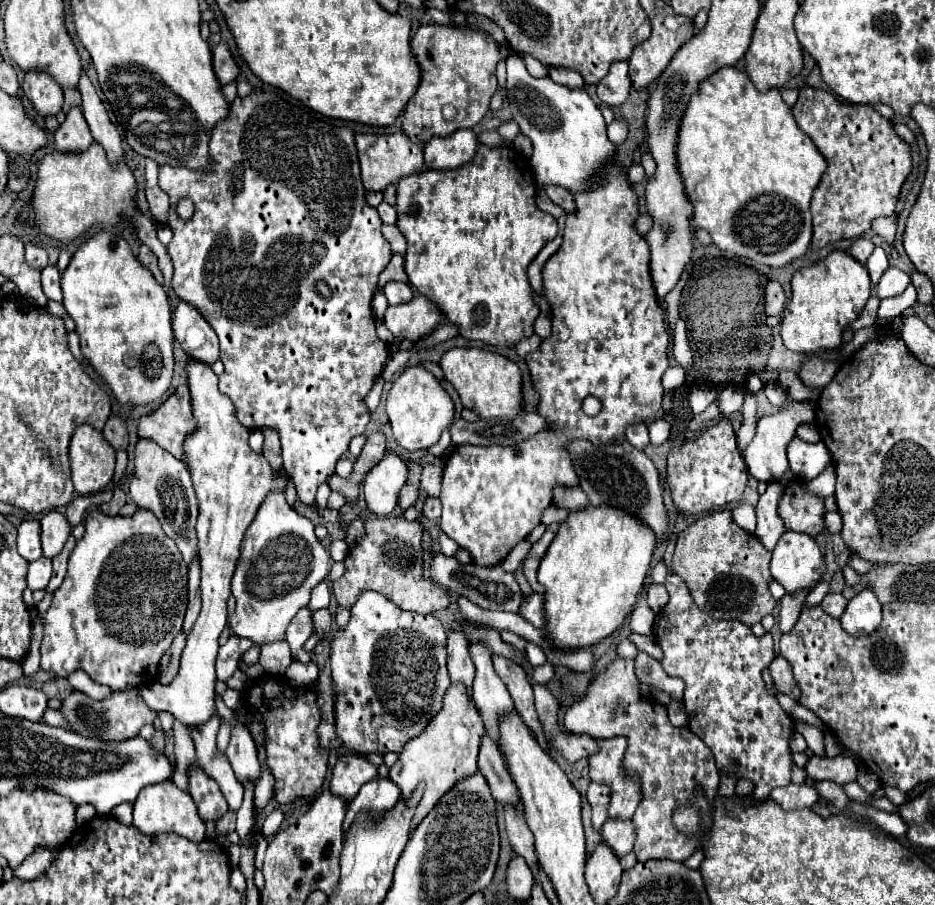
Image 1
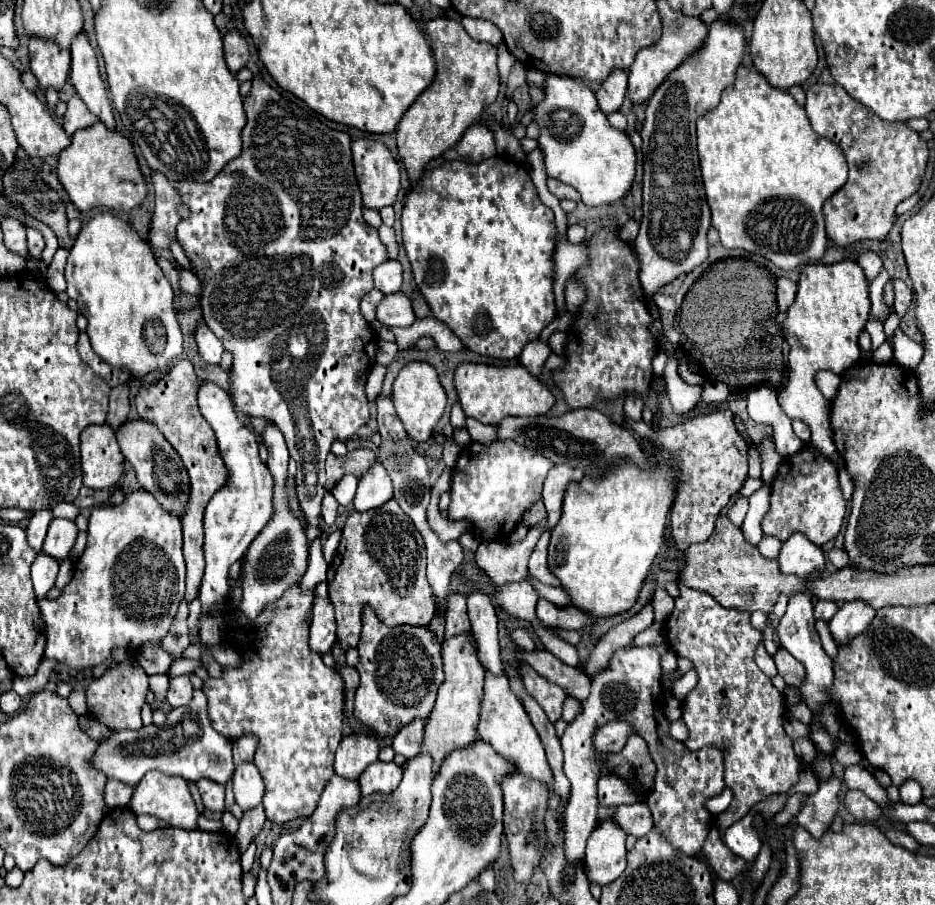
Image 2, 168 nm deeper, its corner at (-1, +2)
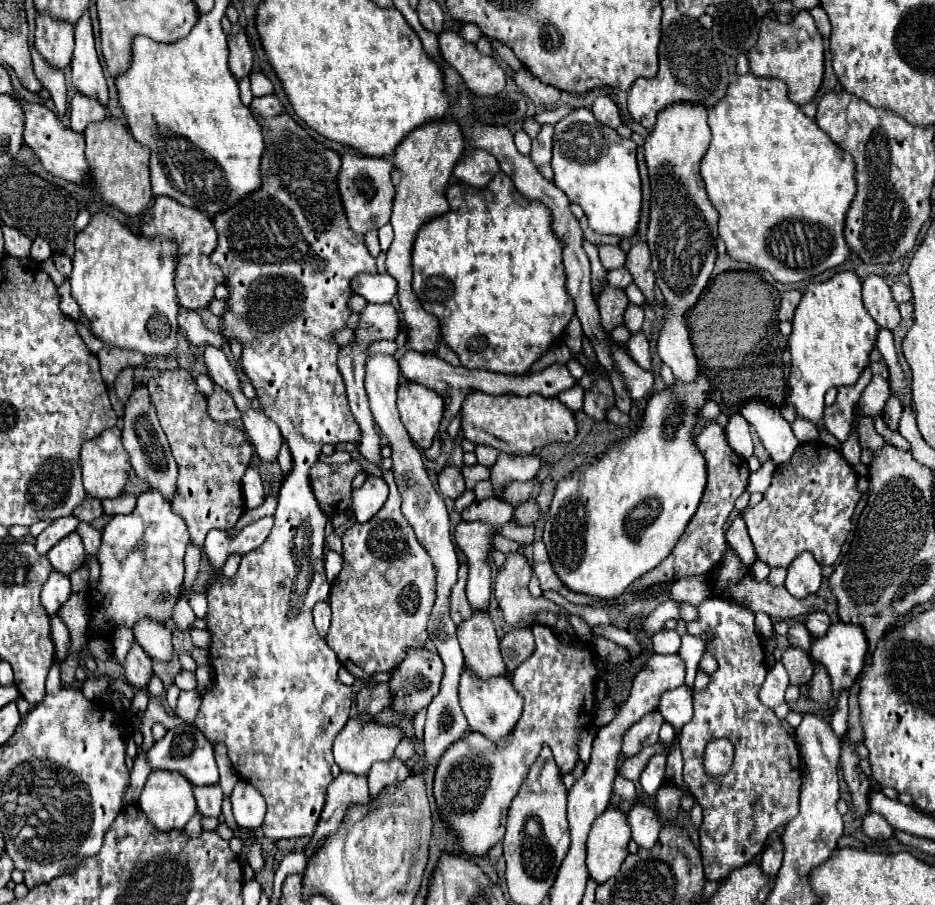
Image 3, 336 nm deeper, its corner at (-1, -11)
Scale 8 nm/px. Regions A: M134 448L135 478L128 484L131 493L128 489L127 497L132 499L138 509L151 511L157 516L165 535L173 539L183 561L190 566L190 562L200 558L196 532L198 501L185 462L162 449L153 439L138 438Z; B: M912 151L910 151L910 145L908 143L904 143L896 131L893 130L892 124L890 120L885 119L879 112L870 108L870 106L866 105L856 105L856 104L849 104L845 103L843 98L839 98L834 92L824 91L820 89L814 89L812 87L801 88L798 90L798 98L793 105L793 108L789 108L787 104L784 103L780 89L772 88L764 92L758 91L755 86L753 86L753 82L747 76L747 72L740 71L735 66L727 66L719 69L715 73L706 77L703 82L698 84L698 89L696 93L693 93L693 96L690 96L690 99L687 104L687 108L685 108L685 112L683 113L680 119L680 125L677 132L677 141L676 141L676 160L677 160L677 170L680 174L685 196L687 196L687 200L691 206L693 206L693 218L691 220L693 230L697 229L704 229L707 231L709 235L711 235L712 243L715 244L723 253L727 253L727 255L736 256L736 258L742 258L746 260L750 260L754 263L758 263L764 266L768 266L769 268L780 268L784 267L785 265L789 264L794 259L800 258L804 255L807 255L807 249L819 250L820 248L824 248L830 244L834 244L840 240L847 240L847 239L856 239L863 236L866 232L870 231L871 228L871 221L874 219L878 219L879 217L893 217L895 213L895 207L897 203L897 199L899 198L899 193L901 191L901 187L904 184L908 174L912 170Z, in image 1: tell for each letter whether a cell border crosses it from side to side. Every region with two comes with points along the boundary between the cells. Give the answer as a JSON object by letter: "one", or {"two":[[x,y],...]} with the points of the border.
{"A":"one","B":{"two":[[792,108],[794,122],[810,139],[826,163],[809,202],[811,248]]}}

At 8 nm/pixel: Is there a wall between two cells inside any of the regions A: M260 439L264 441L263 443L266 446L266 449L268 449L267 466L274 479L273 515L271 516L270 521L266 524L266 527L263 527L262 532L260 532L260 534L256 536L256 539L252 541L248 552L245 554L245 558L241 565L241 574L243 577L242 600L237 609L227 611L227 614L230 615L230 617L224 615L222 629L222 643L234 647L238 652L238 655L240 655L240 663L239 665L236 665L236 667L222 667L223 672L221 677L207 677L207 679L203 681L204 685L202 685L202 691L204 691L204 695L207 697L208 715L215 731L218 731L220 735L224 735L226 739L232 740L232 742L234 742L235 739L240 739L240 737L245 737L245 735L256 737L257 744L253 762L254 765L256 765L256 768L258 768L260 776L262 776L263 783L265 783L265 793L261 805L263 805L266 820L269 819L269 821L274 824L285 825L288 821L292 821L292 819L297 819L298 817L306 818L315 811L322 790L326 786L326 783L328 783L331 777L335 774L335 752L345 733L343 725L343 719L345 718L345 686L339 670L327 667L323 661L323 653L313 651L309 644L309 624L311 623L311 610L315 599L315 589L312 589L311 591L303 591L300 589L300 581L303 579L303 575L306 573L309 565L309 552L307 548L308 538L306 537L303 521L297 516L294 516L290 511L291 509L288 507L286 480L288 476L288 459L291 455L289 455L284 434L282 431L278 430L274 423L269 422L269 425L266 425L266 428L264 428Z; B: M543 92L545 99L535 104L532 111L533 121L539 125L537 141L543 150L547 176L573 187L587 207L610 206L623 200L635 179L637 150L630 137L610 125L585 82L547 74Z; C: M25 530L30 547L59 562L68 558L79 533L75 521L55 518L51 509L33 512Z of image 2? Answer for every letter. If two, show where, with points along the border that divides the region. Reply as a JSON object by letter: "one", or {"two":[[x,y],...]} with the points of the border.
{"A":{"two":[[299,582],[291,585],[244,626],[230,620],[224,621]]},"B":"one","C":{"two":[[55,518],[47,527],[41,551]]}}

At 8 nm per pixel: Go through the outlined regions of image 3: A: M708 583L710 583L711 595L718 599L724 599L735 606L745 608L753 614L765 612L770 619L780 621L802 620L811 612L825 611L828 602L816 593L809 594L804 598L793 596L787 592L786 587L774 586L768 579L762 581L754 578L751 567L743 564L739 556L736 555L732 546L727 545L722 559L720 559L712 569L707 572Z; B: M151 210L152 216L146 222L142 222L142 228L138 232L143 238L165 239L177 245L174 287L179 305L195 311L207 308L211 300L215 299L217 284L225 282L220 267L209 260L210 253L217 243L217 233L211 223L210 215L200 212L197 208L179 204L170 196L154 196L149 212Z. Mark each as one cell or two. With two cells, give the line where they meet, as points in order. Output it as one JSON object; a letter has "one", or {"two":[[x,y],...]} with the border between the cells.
{"A":"one","B":"one"}

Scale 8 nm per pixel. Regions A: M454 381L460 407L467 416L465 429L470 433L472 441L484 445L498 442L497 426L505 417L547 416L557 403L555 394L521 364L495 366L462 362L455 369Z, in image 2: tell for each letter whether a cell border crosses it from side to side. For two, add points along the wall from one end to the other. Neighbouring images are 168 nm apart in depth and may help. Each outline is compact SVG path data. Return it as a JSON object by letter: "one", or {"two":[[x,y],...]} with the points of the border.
{"A":{"two":[[467,417],[476,418],[481,422],[496,427]]}}

